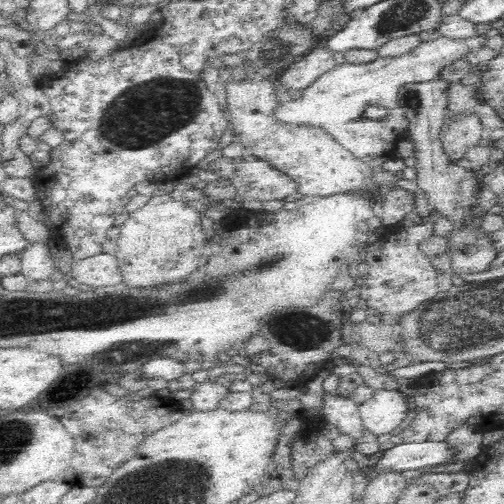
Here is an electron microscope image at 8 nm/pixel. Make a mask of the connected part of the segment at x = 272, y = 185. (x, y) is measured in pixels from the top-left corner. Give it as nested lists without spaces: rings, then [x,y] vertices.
[[[244,154],[236,160],[237,168],[231,178],[231,185],[237,194],[237,201],[250,200],[279,200],[282,201],[290,194],[297,193],[299,184],[294,182],[287,174],[270,167],[268,163],[257,160],[255,157]]]

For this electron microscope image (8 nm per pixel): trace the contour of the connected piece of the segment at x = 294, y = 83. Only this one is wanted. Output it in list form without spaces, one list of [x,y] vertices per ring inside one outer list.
[[[328,46],[314,47],[302,60],[289,66],[288,70],[278,74],[282,88],[303,91],[311,88],[320,76],[336,66],[334,52]]]

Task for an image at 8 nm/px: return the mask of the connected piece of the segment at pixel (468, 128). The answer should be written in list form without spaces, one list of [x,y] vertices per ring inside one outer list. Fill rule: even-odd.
[[[447,110],[440,138],[444,151],[452,161],[465,158],[470,148],[478,145],[483,133],[479,114]]]

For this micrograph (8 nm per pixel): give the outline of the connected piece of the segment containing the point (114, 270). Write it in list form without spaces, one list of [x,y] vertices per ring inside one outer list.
[[[98,253],[83,259],[72,260],[68,279],[77,288],[111,287],[122,283],[120,268],[115,255]]]

